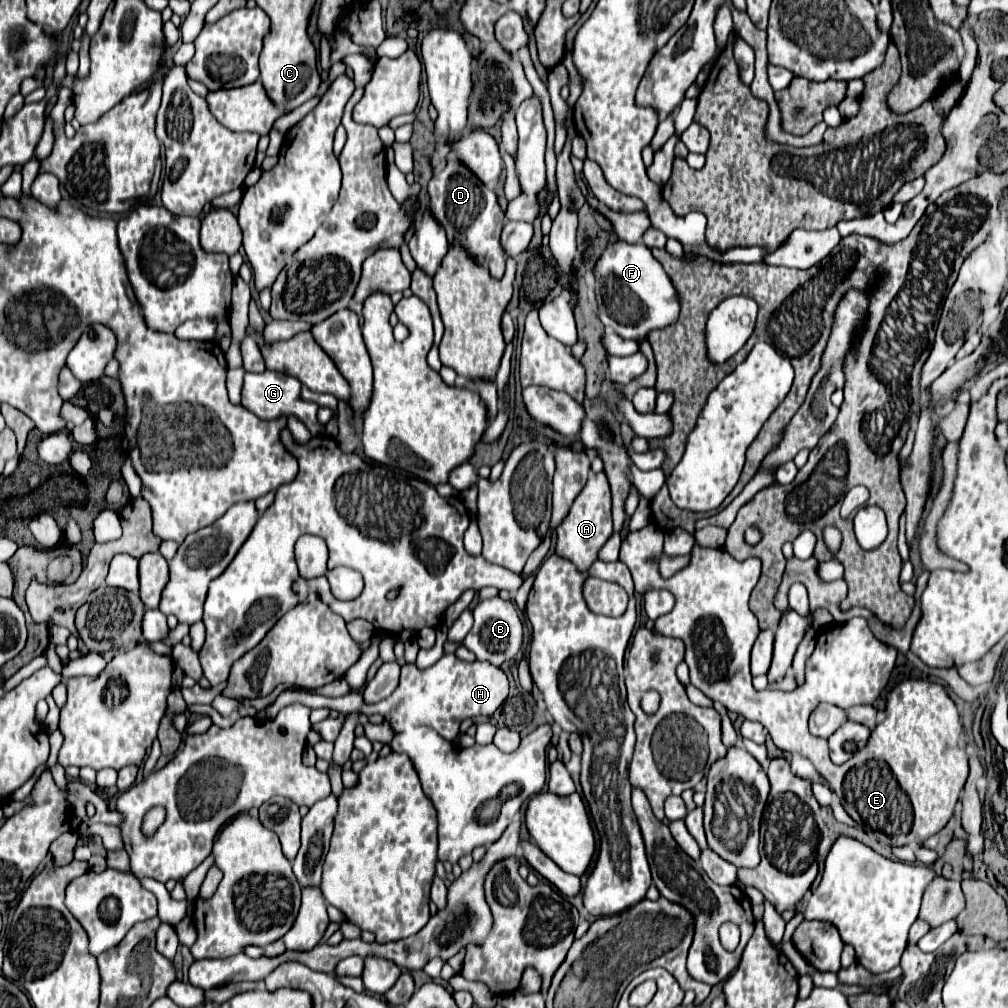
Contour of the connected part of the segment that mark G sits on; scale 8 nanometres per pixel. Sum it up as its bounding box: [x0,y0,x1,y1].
[241,369,323,435]

